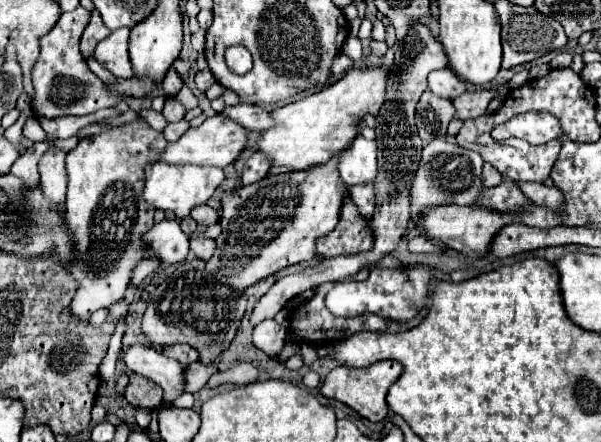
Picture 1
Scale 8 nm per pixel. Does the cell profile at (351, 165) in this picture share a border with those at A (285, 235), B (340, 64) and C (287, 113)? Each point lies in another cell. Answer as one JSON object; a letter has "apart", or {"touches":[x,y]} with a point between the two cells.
{"A":{"touches":[339,172]},"B":"apart","C":{"touches":[352,141]}}

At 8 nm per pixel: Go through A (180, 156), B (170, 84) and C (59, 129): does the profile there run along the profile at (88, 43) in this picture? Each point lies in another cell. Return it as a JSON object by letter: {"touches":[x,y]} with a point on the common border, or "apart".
{"A":"apart","B":"apart","C":"apart"}

